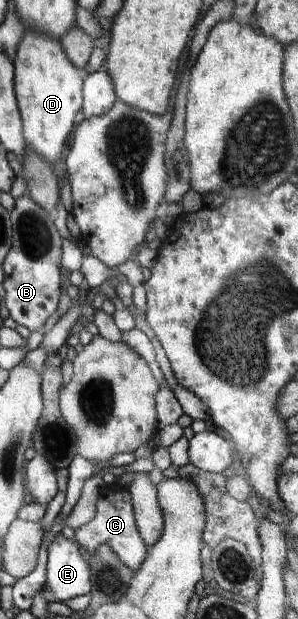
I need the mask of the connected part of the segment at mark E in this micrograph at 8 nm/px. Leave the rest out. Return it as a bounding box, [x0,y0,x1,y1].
[46,534,90,602]

